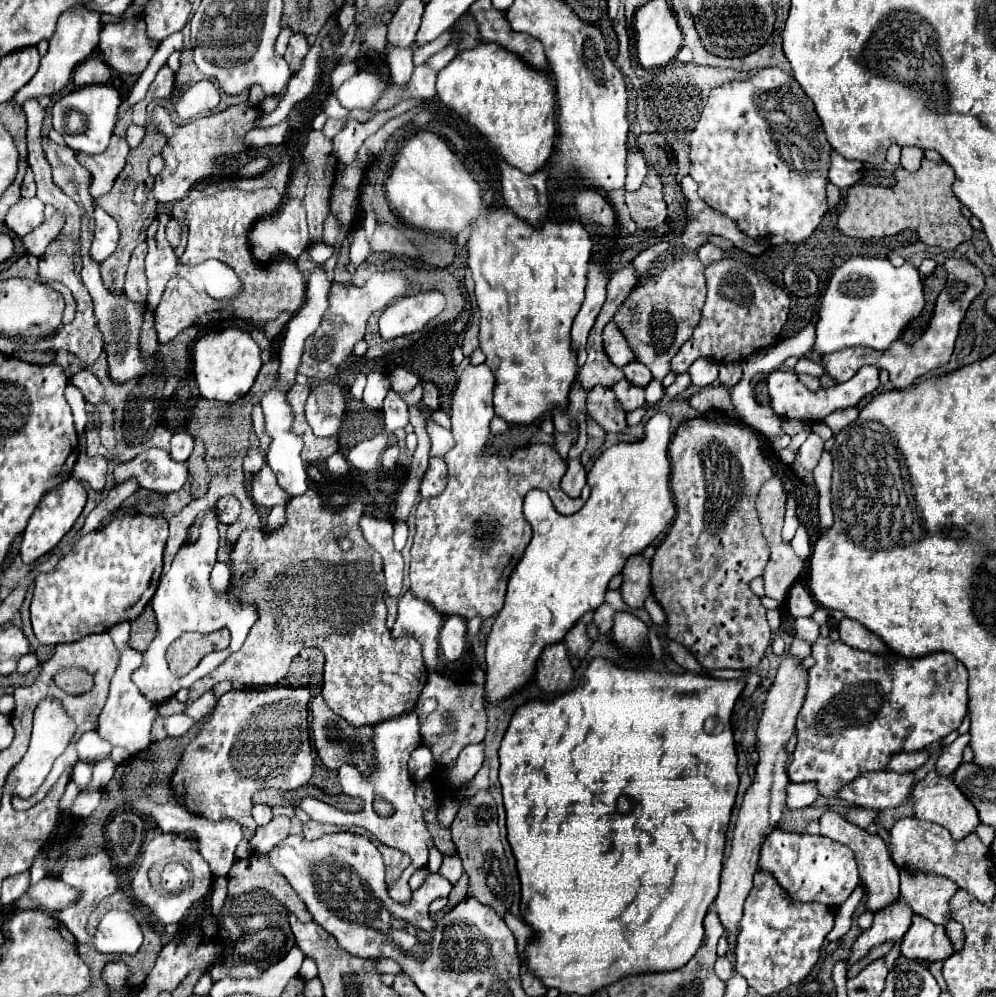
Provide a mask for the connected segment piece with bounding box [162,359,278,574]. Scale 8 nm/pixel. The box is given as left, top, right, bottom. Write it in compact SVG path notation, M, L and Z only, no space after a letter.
M272 359L268 363L262 365L252 389L248 395L240 397L236 403L222 403L222 401L208 401L208 399L200 399L196 403L196 407L192 409L192 419L188 421L188 433L194 437L194 439L200 439L206 447L206 453L204 453L204 463L208 465L208 475L210 475L210 487L206 491L206 495L198 501L192 501L188 507L184 507L178 515L174 515L170 519L170 537L166 541L166 546L163 553L163 570L162 573L167 573L170 570L172 561L174 559L174 553L182 547L184 543L184 537L186 537L186 529L188 525L194 523L196 515L198 513L204 513L204 505L214 505L218 501L218 497L224 497L224 495L234 495L240 505L242 505L242 513L238 517L238 521L234 521L228 531L226 531L226 537L228 537L228 543L236 543L238 535L252 527L252 529L262 529L262 523L260 523L260 515L256 511L256 505L252 503L250 495L246 493L244 489L244 471L242 471L242 457L246 455L246 447L248 447L248 431L252 427L252 417L250 417L250 411L252 411L252 405L260 401L262 393L270 387L272 383L272 377L276 375L278 371L278 359Z

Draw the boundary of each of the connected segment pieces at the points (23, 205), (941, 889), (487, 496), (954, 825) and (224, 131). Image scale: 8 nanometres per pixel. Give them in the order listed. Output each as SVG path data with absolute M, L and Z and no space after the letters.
M32 197L32 199L20 199L14 207L10 207L4 223L18 237L24 237L34 227L38 227L42 223L42 219L44 219L44 203L36 197Z
M900 871L902 899L912 907L916 915L922 915L938 925L950 919L948 901L956 893L956 889L958 887L942 875L922 871Z
M468 365L464 375L458 379L456 391L452 395L452 433L456 445L446 453L448 465L448 485L434 499L422 499L416 509L416 535L410 549L410 591L414 597L428 601L440 615L452 617L458 615L466 621L480 617L486 621L494 617L504 605L506 583L516 563L524 555L524 549L530 543L532 527L522 515L522 501L530 489L542 489L550 495L556 511L572 515L582 509L582 499L572 499L560 489L560 479L566 471L566 463L556 451L554 445L538 443L516 449L510 457L502 459L496 455L486 455L486 441L490 437L490 419L494 417L492 405L494 375L486 365Z
M930 771L922 781L918 781L914 785L914 817L922 819L922 821L930 821L930 823L938 823L944 829L948 829L948 833L958 841L964 839L968 833L972 833L980 821L978 821L978 811L974 809L974 805L960 793L960 789L952 783L950 777L938 777L934 771Z
M242 103L242 105L228 107L222 113L214 113L210 117L202 117L202 119L194 119L186 125L176 125L170 119L170 113L166 111L166 107L158 105L152 113L152 123L166 137L166 145L162 151L162 157L166 159L166 169L154 181L154 187L152 187L154 199L158 203L170 203L170 201L184 199L188 195L190 187L198 179L208 177L214 171L216 161L226 159L226 157L234 157L236 153L244 151L240 137L254 127L254 121L258 115L260 115L258 107Z

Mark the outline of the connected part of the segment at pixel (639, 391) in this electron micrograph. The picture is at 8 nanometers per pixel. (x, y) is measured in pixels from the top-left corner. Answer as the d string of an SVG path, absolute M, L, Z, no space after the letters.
M626 379L618 381L612 391L616 393L616 399L620 401L620 405L626 409L626 411L634 411L638 407L644 405L644 389L642 387L636 387L632 383L628 383Z

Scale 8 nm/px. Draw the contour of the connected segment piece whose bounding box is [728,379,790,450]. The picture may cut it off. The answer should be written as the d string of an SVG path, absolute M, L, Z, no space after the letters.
M742 379L740 383L728 389L728 395L732 399L736 415L754 431L766 435L775 450L784 449L790 443L790 437L782 429L782 419L776 417L776 413L770 407L760 405L756 401L750 381Z

